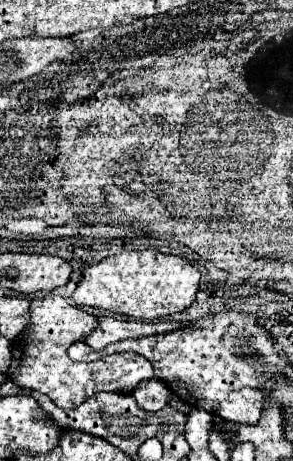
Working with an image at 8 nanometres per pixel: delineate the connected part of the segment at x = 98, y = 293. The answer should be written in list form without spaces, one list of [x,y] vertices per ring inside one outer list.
[[[156,249],[122,251],[90,265],[78,283],[72,299],[80,307],[110,309],[140,321],[164,319],[172,313],[184,311],[198,291],[200,271],[182,257],[164,255]]]

